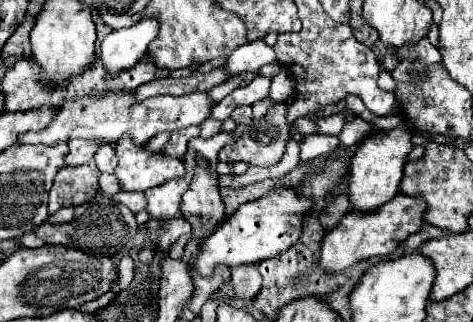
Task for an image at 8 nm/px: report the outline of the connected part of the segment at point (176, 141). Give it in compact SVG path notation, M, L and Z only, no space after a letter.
M186 127L186 129L174 131L170 135L170 141L164 147L164 153L172 155L172 157L182 157L186 153L188 141L194 139L194 137L198 137L198 133L200 133L200 127Z

